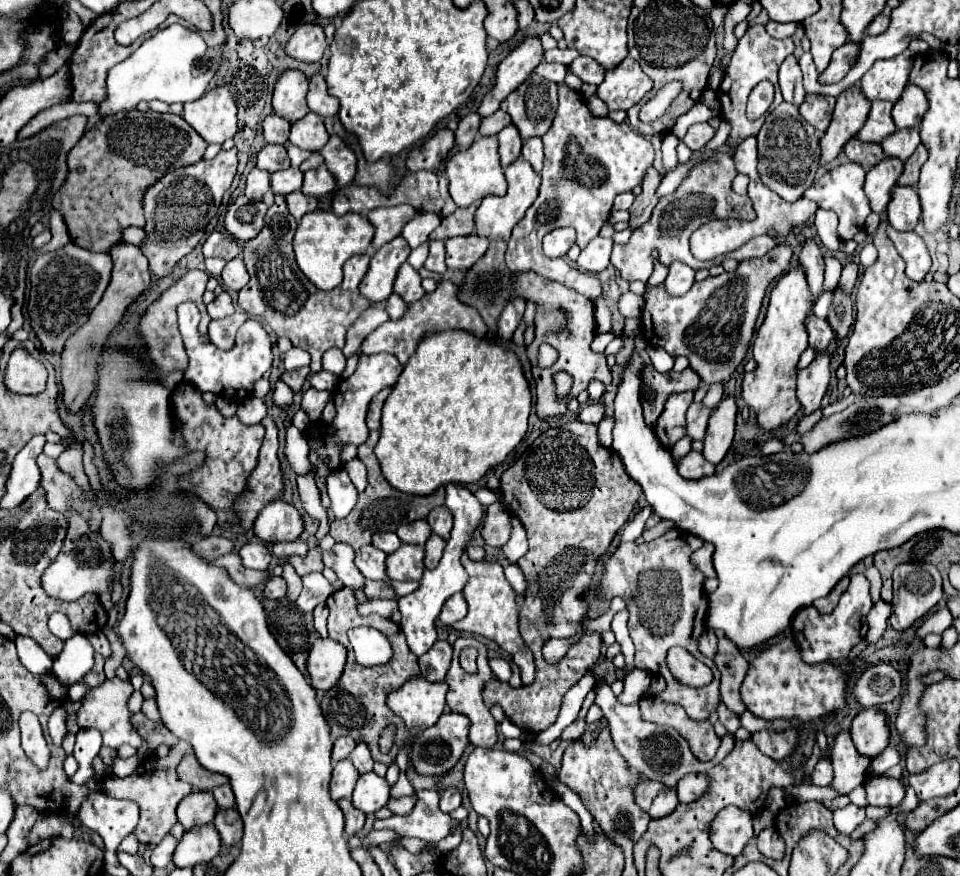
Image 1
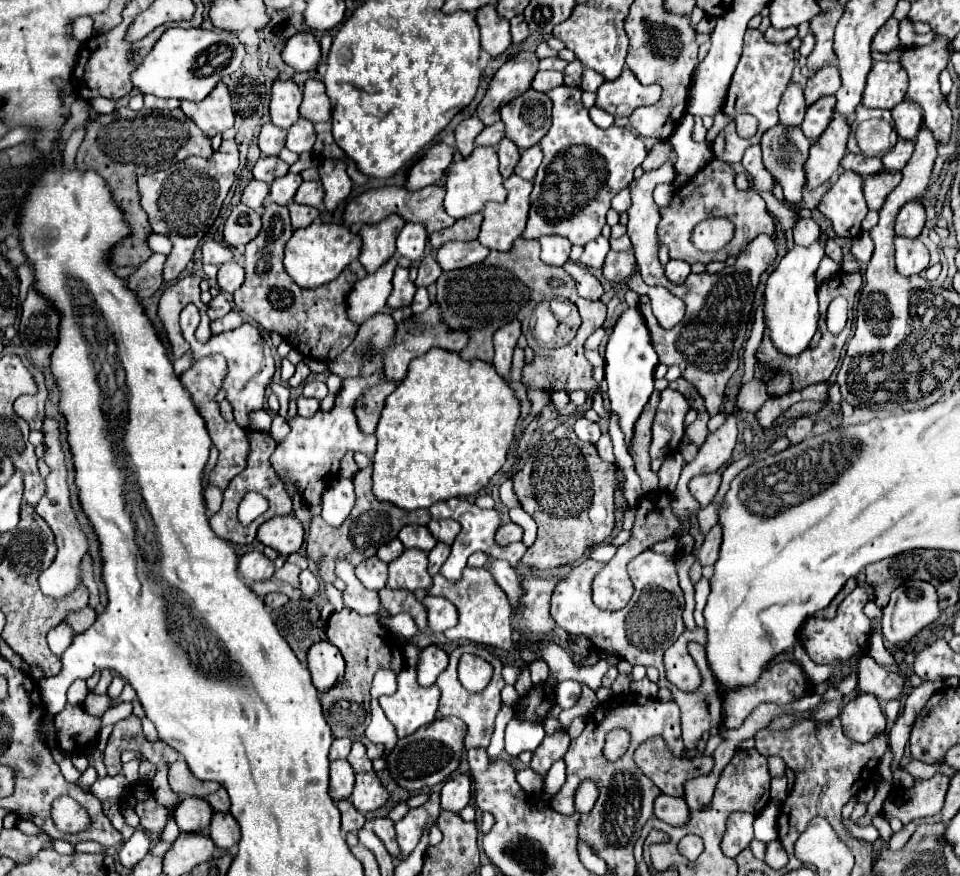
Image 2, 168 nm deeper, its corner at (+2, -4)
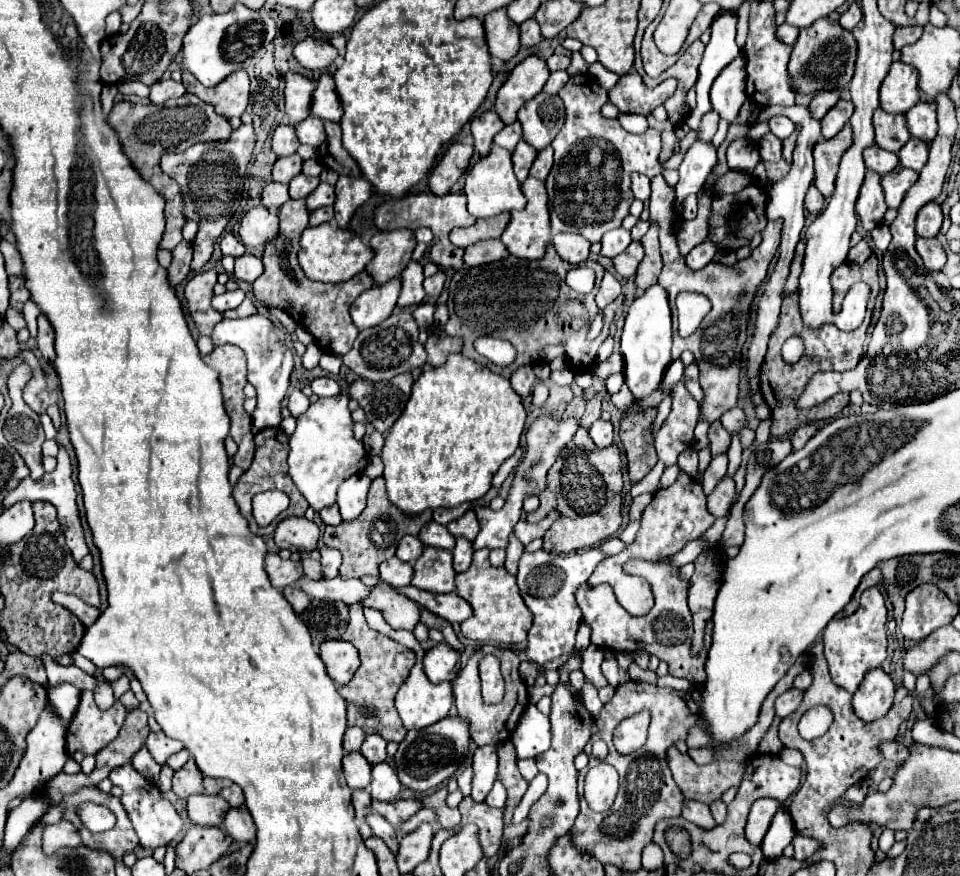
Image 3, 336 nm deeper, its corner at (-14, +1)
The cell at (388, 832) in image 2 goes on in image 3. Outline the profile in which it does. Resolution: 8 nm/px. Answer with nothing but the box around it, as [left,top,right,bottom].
[372,798,420,828]

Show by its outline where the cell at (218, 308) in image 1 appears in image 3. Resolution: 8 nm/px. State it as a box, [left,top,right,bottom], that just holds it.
[212,288,244,312]

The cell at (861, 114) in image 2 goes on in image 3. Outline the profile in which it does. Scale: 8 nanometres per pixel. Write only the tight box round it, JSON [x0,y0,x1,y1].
[873,108,910,152]

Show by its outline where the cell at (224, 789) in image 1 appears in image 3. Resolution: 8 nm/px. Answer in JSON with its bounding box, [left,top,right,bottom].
[220,784,244,808]

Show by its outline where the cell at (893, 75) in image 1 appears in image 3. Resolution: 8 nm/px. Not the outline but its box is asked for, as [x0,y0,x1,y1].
[880,60,920,112]

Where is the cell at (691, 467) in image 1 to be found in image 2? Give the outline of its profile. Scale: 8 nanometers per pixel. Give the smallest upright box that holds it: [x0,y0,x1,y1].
[690,473,720,507]

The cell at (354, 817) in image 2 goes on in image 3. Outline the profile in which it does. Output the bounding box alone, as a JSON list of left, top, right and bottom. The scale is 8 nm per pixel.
[352,790,372,820]

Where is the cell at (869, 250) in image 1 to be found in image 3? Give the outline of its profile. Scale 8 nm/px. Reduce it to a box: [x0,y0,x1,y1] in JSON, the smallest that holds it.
[870,224,890,252]

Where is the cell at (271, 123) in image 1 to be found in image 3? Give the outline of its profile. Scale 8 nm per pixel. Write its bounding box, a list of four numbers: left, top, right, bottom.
[272,124,300,156]

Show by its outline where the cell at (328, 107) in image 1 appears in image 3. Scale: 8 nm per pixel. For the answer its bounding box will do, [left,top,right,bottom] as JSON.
[312,72,342,122]

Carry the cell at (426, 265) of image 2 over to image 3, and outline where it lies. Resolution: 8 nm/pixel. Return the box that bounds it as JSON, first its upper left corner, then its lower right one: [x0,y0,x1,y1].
[424,270,446,296]

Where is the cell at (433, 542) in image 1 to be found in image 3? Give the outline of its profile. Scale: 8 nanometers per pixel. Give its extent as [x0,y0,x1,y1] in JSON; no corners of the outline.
[452,538,472,572]

